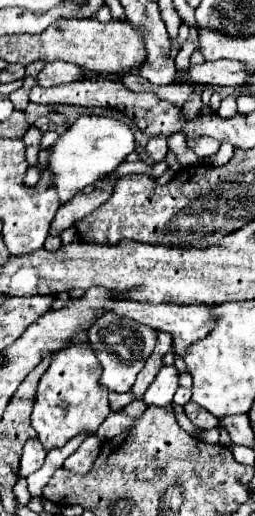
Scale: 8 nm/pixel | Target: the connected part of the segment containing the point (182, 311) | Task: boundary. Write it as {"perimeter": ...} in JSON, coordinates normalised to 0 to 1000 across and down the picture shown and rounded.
{"perimeter":[[[451,585],[443,601],[475,616],[514,616],[529,624],[576,628],[616,643],[655,643],[678,655],[678,678],[694,690],[725,690],[733,674],[820,647],[827,640],[827,593],[796,589],[741,589],[741,593],[694,593],[694,589],[561,589],[561,585]]]}

